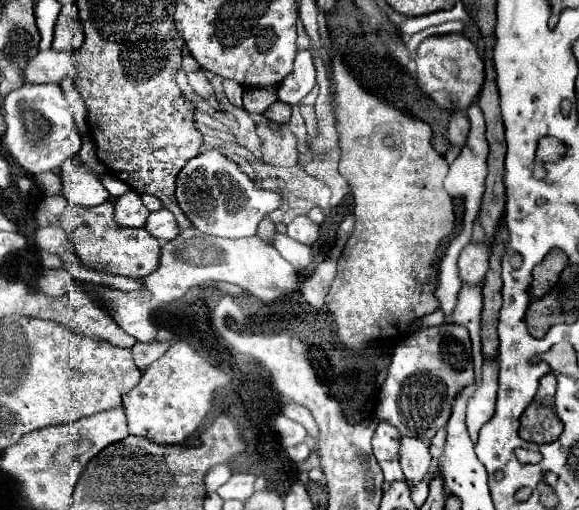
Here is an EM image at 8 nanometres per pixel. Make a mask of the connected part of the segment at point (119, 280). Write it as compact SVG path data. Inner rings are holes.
M107 275L105 285L113 285L117 289L137 289L139 281L131 279L131 277L113 277L113 275Z

